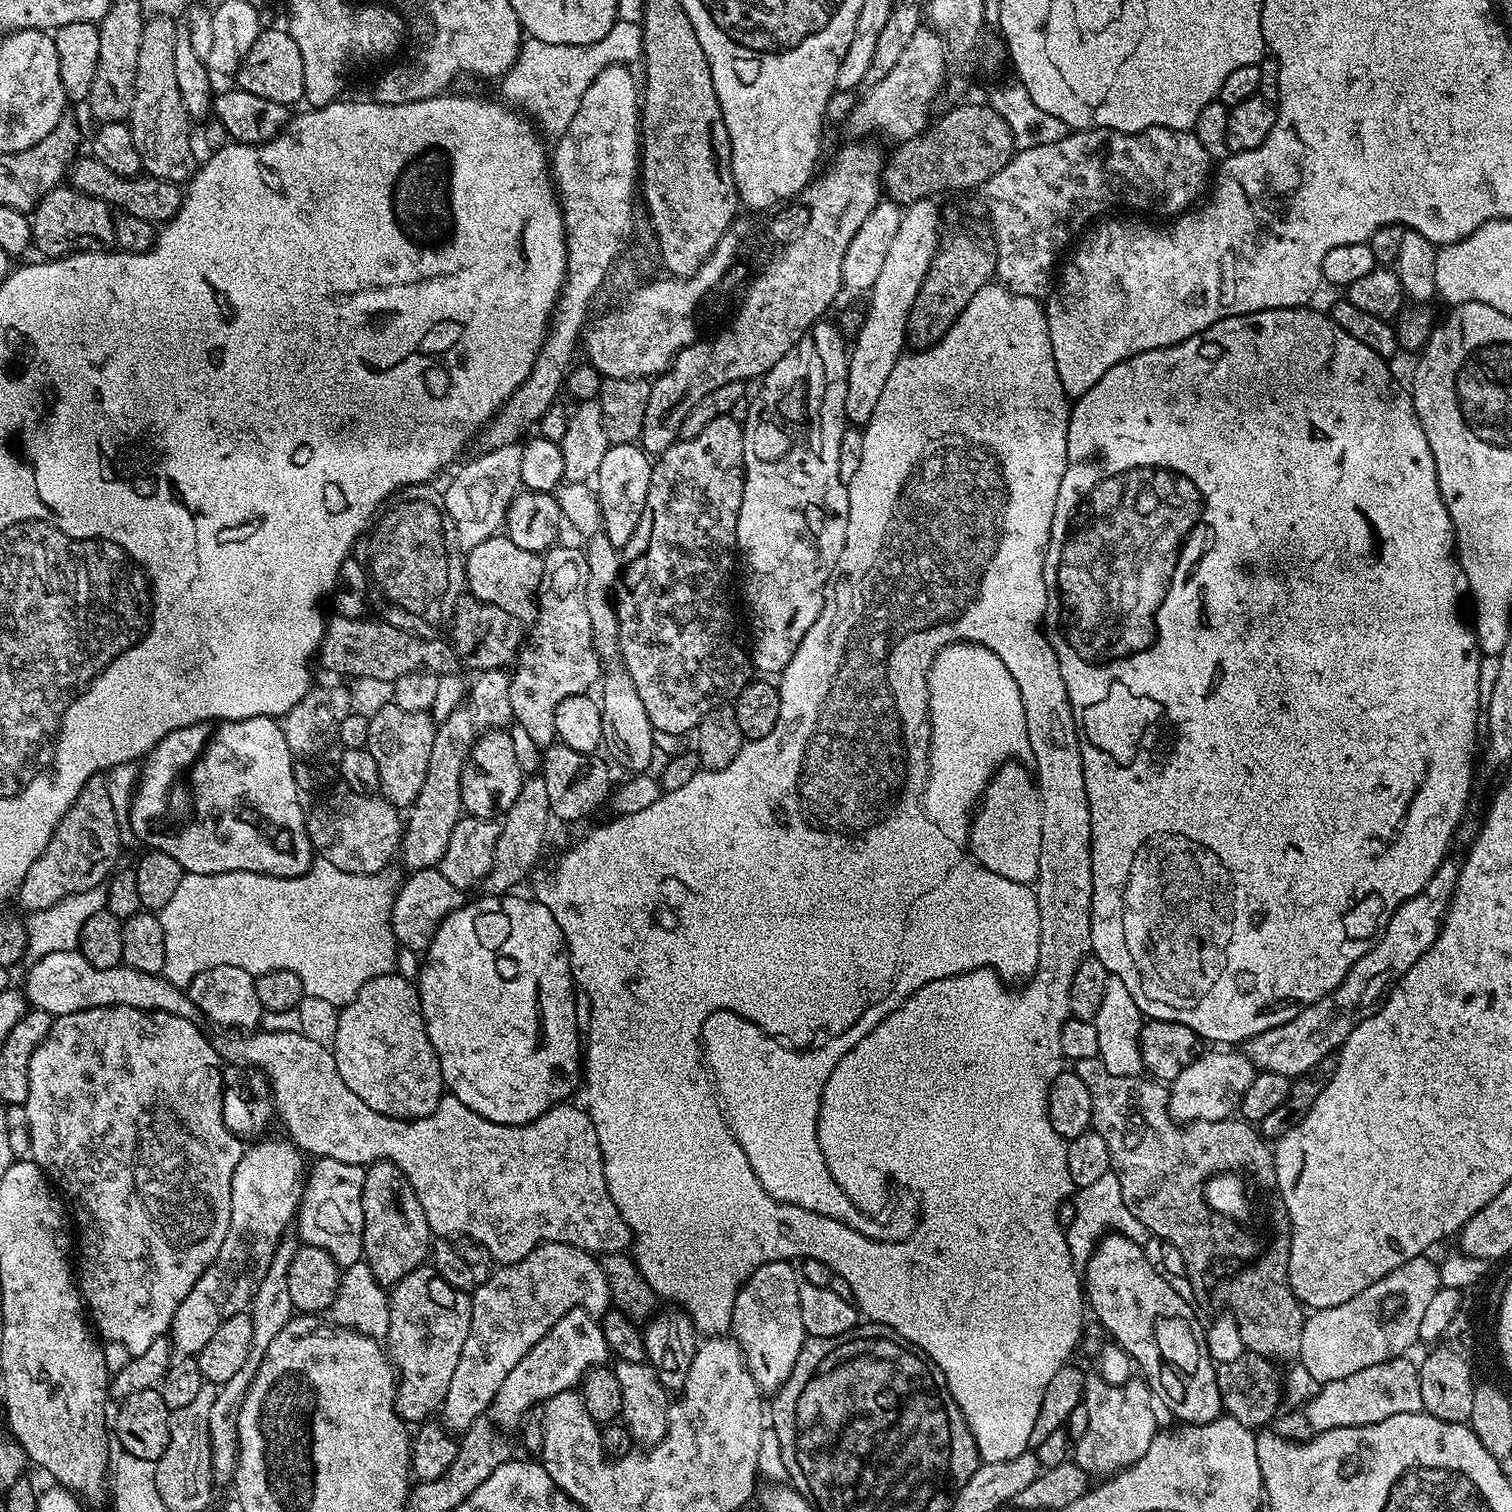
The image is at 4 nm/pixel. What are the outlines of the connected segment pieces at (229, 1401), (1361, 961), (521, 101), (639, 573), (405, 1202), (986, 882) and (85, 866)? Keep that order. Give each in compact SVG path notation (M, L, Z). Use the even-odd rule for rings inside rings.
M285 1238L280 1241L278 1250L274 1250L274 1258L266 1270L266 1274L260 1279L260 1285L256 1288L256 1293L252 1295L250 1305L250 1315L254 1326L254 1338L252 1339L252 1349L246 1358L246 1364L230 1382L219 1385L214 1410L210 1410L210 1446L212 1447L212 1478L217 1485L231 1485L232 1477L236 1474L236 1451L238 1450L238 1430L236 1429L236 1419L240 1413L240 1403L244 1401L246 1390L266 1354L270 1350L270 1342L290 1322L294 1315L294 1309L290 1302L290 1289L286 1282L286 1274L290 1270L290 1262L294 1262L294 1254L298 1247L297 1241Z
M1445 858L1438 870L1434 870L1430 882L1426 882L1426 886L1422 886L1422 890L1414 894L1414 898L1403 900L1397 906L1371 950L1362 954L1362 958L1358 958L1354 966L1350 966L1346 978L1342 978L1334 991L1314 1002L1309 1008L1303 1008L1298 1015L1290 1018L1290 1022L1274 1026L1244 1041L1242 1051L1250 1058L1252 1065L1258 1070L1295 1078L1322 1062L1322 1058L1339 1050L1350 1030L1354 1030L1362 1017L1377 1007L1381 997L1436 941L1444 923L1444 915L1448 913L1448 904L1452 901L1459 873L1460 864L1452 861L1452 858Z
M619 18L606 38L592 44L546 43L527 37L521 43L514 66L499 81L499 95L509 105L523 110L534 119L547 139L557 140L566 132L581 105L582 94L601 70L612 64L628 66L634 61L637 63L643 55L643 47L643 25Z
M735 415L719 416L698 434L689 440L677 439L661 456L655 457L650 474L649 494L646 495L646 506L638 528L633 537L622 549L622 571L618 587L614 592L614 607L618 618L618 634L620 635L620 658L624 668L634 682L634 690L638 690L638 698L642 698L642 706L646 706L646 714L650 718L653 729L657 733L665 732L668 736L684 736L695 733L696 727L719 704L735 701L740 691L749 684L750 656L742 645L736 641L732 633L732 608L728 605L728 579L732 576L732 556L737 555L736 523L738 510L742 506L742 490L744 489L744 430Z
M376 1160L367 1165L362 1186L362 1218L364 1219L363 1263L370 1266L374 1278L382 1285L395 1286L415 1268L429 1259L430 1241L434 1233L422 1210L422 1202L414 1194L414 1186L389 1160Z
M965 870L948 875L940 887L920 900L916 912L911 912L907 936L904 936L906 971L900 979L900 988L896 988L896 996L884 1000L884 1004L880 1004L882 1008L872 1008L872 1012L860 1020L856 1032L848 1032L840 1044L828 1044L824 1052L812 1052L812 1056L792 1056L792 1052L776 1048L762 1029L737 1012L708 1015L700 1031L702 1059L714 1081L731 1130L766 1194L780 1202L802 1206L802 1210L814 1210L814 1214L834 1218L850 1226L850 1230L858 1230L867 1240L894 1244L914 1234L920 1222L915 1199L893 1203L879 1217L881 1220L876 1221L854 1206L854 1202L846 1198L842 1186L834 1182L826 1158L822 1158L816 1147L815 1117L820 1084L844 1048L860 1040L860 1036L880 1020L882 1010L891 1001L906 998L918 984L961 969L989 964L1000 968L1006 976L1022 976L1031 971L1036 963L1036 934L1040 929L1037 907L1032 889L1022 882Z
M96 773L79 792L64 819L58 822L45 850L32 863L30 870L26 870L26 878L14 900L29 914L46 910L67 896L101 887L116 866L121 850L118 822L114 818L106 777Z

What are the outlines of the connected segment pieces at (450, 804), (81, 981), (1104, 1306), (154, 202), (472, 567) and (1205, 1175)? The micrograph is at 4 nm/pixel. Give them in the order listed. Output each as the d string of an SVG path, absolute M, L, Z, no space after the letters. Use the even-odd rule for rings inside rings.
M467 707L456 708L450 718L437 723L434 746L430 749L430 762L426 765L426 782L422 782L422 790L415 804L407 809L404 835L400 838L398 860L401 860L399 863L409 873L437 867L446 854L454 826L464 812L460 783L463 767L466 766L477 737L478 729Z
M79 950L73 952L47 954L37 959L22 984L27 1003L32 1008L49 1012L53 1018L81 1012L87 1008L109 1008L110 1006L130 1006L147 1012L165 1012L171 1016L181 1016L187 1020L197 1015L187 991L165 980L163 975L146 974L133 968L111 968L98 970L90 966Z
M1105 1234L1093 1247L1092 1257L1082 1273L1082 1287L1087 1307L1100 1319L1100 1324L1109 1332L1111 1339L1119 1344L1134 1361L1139 1375L1148 1385L1159 1407L1173 1412L1177 1421L1185 1424L1205 1424L1217 1420L1222 1414L1220 1383L1216 1377L1217 1365L1208 1354L1204 1341L1205 1325L1200 1325L1197 1309L1189 1300L1174 1290L1172 1280L1162 1274L1155 1263L1144 1257L1141 1245L1119 1234Z
M91 154L84 155L81 155L70 169L71 187L76 188L78 191L102 199L105 203L116 208L118 206L121 213L134 218L142 218L153 226L160 226L171 220L180 208L180 204L184 200L184 192L179 183L160 180L156 176L147 174L119 176L114 174L114 170L110 170L105 164L98 162L95 156Z
M497 534L469 549L464 561L465 581L471 595L498 606L521 622L535 619L538 611L535 590L540 587L544 569L543 557L539 553L519 549L506 534Z
M1099 1056L1075 1061L1074 1071L1090 1090L1091 1131L1102 1134L1106 1141L1110 1170L1118 1176L1122 1202L1148 1234L1165 1241L1176 1232L1176 1240L1180 1240L1180 1212L1204 1212L1204 1208L1196 1208L1200 1204L1196 1196L1203 1196L1208 1180L1222 1172L1252 1175L1260 1184L1275 1185L1273 1145L1249 1121L1177 1122L1168 1115L1168 1088L1163 1083L1143 1075L1110 1074ZM1148 1120L1156 1120L1156 1125L1148 1128Z

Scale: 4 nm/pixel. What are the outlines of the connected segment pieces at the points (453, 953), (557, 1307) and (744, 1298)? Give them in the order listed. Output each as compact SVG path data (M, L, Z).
M507 894L501 896L481 895L481 900L469 899L460 908L450 913L436 928L433 940L423 953L424 965L420 968L418 991L420 1009L424 1015L426 1034L436 1051L436 1057L442 1070L445 1089L462 1102L462 1106L470 1106L474 1114L482 1114L490 1122L499 1124L532 1124L542 1114L546 1114L557 1104L569 1099L572 1091L582 1084L582 1028L576 1025L576 1000L572 997L574 981L572 964L568 960L568 943L564 941L558 922L554 922L554 914L548 907L535 898L527 900L524 896Z
M540 1244L530 1254L526 1254L526 1258L495 1270L497 1272L489 1280L487 1277L477 1284L476 1291L471 1293L470 1334L466 1334L458 1367L454 1370L448 1396L442 1405L443 1423L456 1434L465 1432L475 1420L481 1419L491 1409L502 1382L506 1382L506 1374L510 1374L518 1362L522 1362L526 1353L547 1334L554 1322L558 1322L558 1318L562 1318L562 1314L575 1308L584 1308L599 1318L613 1307L603 1263L593 1253L569 1244Z
M786 1260L766 1262L762 1266L758 1266L749 1274L744 1285L740 1287L740 1293L734 1298L731 1335L742 1350L744 1361L754 1382L768 1394L775 1393L776 1389L784 1385L784 1380L790 1378L790 1374L794 1370L794 1362L798 1362L798 1354L806 1339L802 1326L802 1310L798 1307L798 1294L802 1280L797 1269L792 1267L793 1265Z

